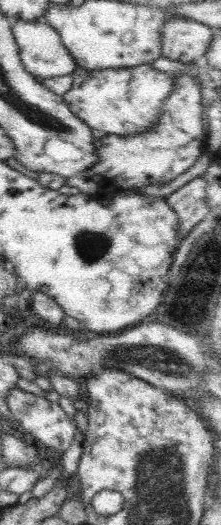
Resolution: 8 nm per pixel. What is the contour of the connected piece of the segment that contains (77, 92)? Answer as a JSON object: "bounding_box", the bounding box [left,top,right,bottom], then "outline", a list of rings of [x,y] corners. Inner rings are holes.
{"bounding_box":[62,64,174,137],"outline":[[[150,64],[102,70],[86,70],[76,67],[71,77],[73,78],[72,86],[62,97],[70,107],[72,114],[76,118],[81,118],[90,128],[121,137],[132,137],[152,129],[152,125],[160,117],[162,103],[174,89],[174,78],[168,73],[156,70]]]}

